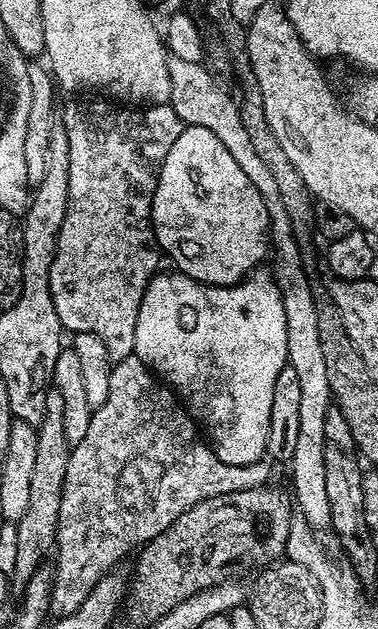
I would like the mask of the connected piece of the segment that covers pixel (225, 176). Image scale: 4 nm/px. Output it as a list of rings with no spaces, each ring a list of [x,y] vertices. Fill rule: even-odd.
[[[184,126],[173,148],[169,148],[169,156],[165,156],[165,164],[161,164],[157,188],[151,197],[151,223],[160,251],[173,258],[175,270],[207,286],[236,286],[248,274],[260,269],[262,262],[259,261],[269,254],[271,221],[265,200],[261,200],[261,192],[253,188],[249,176],[245,176],[237,160],[233,160],[225,144],[221,144],[209,128]]]

